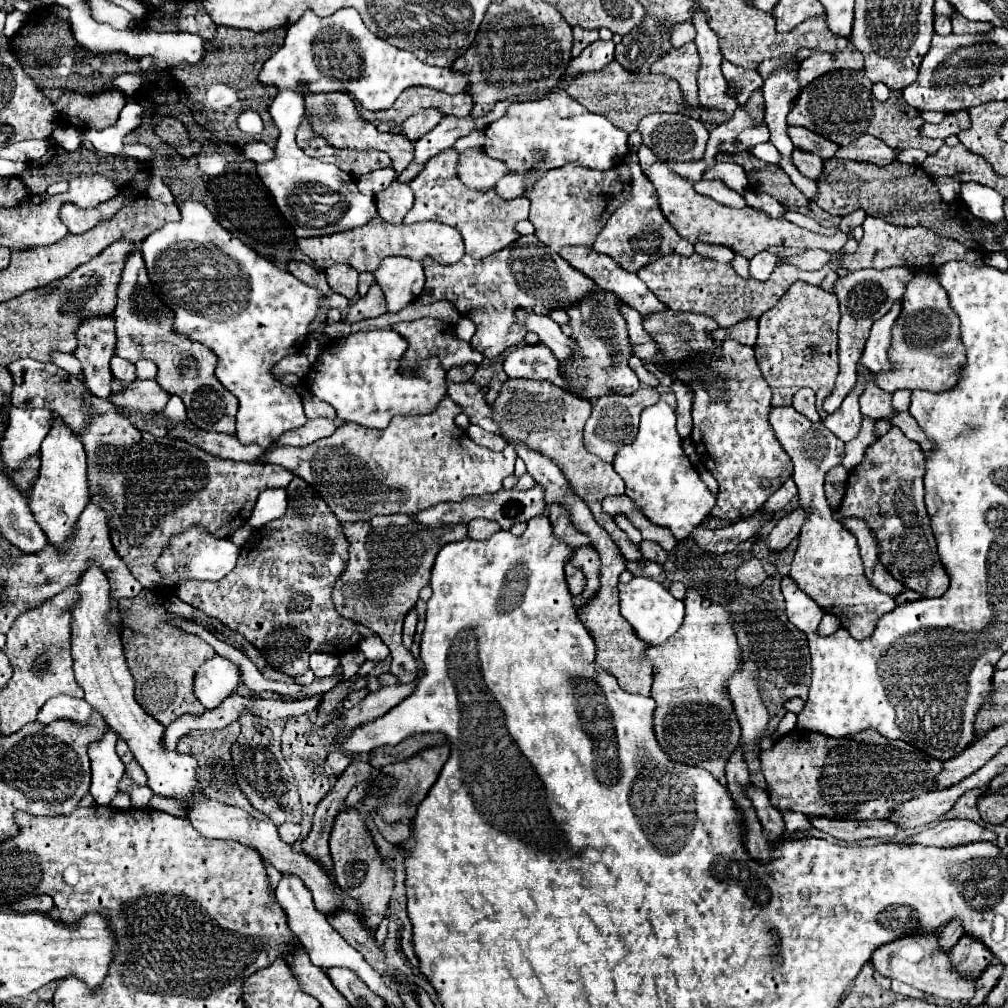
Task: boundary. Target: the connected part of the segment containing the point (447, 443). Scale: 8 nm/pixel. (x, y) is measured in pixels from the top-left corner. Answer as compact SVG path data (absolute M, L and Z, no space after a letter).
M447 395L431 413L425 415L397 415L387 429L367 429L357 423L341 423L333 435L315 441L305 447L271 447L255 463L277 463L289 469L295 477L305 479L313 485L325 503L341 521L367 521L375 515L393 515L393 513L417 513L421 509L433 507L443 501L463 501L471 495L497 493L507 475L513 475L513 465L517 451L507 443L505 451L489 451L477 447L469 435L455 425L455 417L461 413L461 405L453 403Z

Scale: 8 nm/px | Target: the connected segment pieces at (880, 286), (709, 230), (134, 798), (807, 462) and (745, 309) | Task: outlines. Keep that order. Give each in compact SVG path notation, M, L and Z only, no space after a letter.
M889 267L889 269L863 269L863 271L851 271L847 277L839 277L835 283L835 295L839 297L841 305L841 323L839 323L839 375L837 385L833 393L823 402L823 409L827 413L833 413L845 399L845 395L853 389L857 383L857 363L861 359L863 347L869 337L869 329L875 319L883 317L891 303L901 299L905 293L905 287L909 279L913 277L911 269L905 267Z
M655 161L645 171L645 175L649 177L649 181L653 183L653 187L657 191L659 207L661 207L663 215L667 217L667 221L677 229L677 233L681 233L681 237L685 237L691 243L695 243L699 239L705 243L727 245L747 259L751 259L755 253L767 249L769 245L787 245L787 247L797 247L797 249L823 249L829 253L837 253L847 243L847 235L843 231L837 231L833 237L827 237L827 235L819 235L819 233L801 229L799 225L787 221L787 219L771 219L765 213L751 209L751 207L743 207L743 209L725 207L725 205L713 201L711 197L697 193L693 189L693 185L689 181L685 181L685 177L683 179L677 177L673 173L673 169L669 167L669 163L665 163L665 161Z
M127 773L123 775L119 789L131 797L131 807L135 807L135 809L147 805L149 799L153 797L153 791L147 785L137 785Z
M771 407L769 423L793 461L793 481L799 489L799 503L807 513L789 577L819 607L823 607L825 613L833 613L853 639L867 639L875 631L879 617L895 609L895 599L869 585L869 579L863 573L863 561L855 535L835 519L825 499L823 477L831 467L841 463L845 455L843 441L835 437L823 423L811 423L807 417L793 411L793 407Z
M693 253L689 257L677 257L677 255L665 255L657 259L655 263L649 263L641 271L637 271L639 279L643 279L649 289L669 305L673 311L691 311L691 313L703 313L707 317L713 317L721 327L735 325L747 317L759 319L765 311L769 311L781 295L787 291L787 287L795 281L805 281L811 285L821 285L825 275L831 269L837 269L839 261L829 261L819 271L801 271L793 265L779 263L777 269L771 273L769 281L757 281L757 279L743 279L735 273L735 269L729 263L709 261L707 257L701 257L699 253Z

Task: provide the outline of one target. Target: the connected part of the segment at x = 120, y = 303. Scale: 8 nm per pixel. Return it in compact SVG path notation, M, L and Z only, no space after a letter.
M135 249L125 259L113 319L117 333L115 353L119 357L131 363L139 359L155 361L155 365L159 367L157 383L167 393L179 395L183 399L187 407L187 417L193 425L205 431L235 435L235 413L239 409L239 401L225 387L221 387L215 377L215 367L219 359L209 349L205 349L205 345L199 345L191 337L185 337L173 329L173 311L153 291L139 249Z

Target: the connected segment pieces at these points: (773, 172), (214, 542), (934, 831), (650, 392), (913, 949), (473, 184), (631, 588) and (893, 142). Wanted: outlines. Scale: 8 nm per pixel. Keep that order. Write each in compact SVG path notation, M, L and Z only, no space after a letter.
M749 151L741 153L717 153L717 161L729 161L737 163L745 169L745 175L749 179L749 189L759 191L759 193L771 193L779 203L785 207L801 207L809 205L809 199L791 183L787 173L773 163L765 163L751 155Z
M191 527L189 531L177 535L171 539L169 547L163 551L163 555L157 561L157 569L165 577L167 587L175 587L185 579L205 579L205 581L219 581L223 579L229 571L233 571L235 561L239 555L239 547L233 545L231 541L215 539L203 529Z
M941 819L935 827L927 827L917 835L907 837L905 843L935 845L935 847L957 847L975 841L993 841L995 833L969 821L969 819Z
M641 387L633 395L605 395L593 403L593 413L585 425L585 447L589 453L601 457L603 461L613 461L617 451L631 443L639 429L639 415L645 407L659 401L659 391L653 387Z
M917 935L917 937L903 937L893 943L887 943L879 947L873 957L871 965L885 977L897 979L903 983L913 985L919 991L949 999L949 1001L963 1001L971 999L975 993L975 979L969 977L959 977L949 963L947 951L937 949L937 935Z
M469 149L459 157L459 177L471 189L487 191L495 187L499 177L507 175L509 169L501 161L493 161L483 149Z
M634 577L627 585L619 585L620 613L635 630L635 635L647 645L663 645L683 623L685 605L675 599L661 583L651 578Z
M865 69L829 71L821 77L817 77L813 83L809 83L799 93L797 101L793 103L791 113L787 115L787 121L789 121L789 125L797 125L797 127L805 127L809 131L815 131L837 145L849 145L851 141L855 141L861 135L873 135L873 137L885 141L885 145L889 145L893 149L903 151L903 149L919 147L931 155L945 144L944 140L925 139L919 133L919 127L925 121L921 119L921 113L917 109L913 109L911 105L905 105L905 99L901 97L901 89L891 89L889 99L885 103L881 103L873 97L871 87L873 87L873 83L865 77Z

